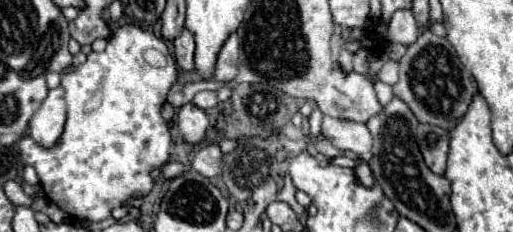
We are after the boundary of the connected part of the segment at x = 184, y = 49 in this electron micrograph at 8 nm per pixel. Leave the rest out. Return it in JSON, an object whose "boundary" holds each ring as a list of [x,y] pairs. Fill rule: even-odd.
{"boundary":[[[183,29],[183,31],[175,37],[173,45],[175,45],[173,51],[175,51],[175,61],[177,61],[177,65],[179,65],[183,71],[193,71],[193,69],[195,69],[195,63],[193,63],[193,55],[195,55],[193,35],[191,35],[187,29]]]}

